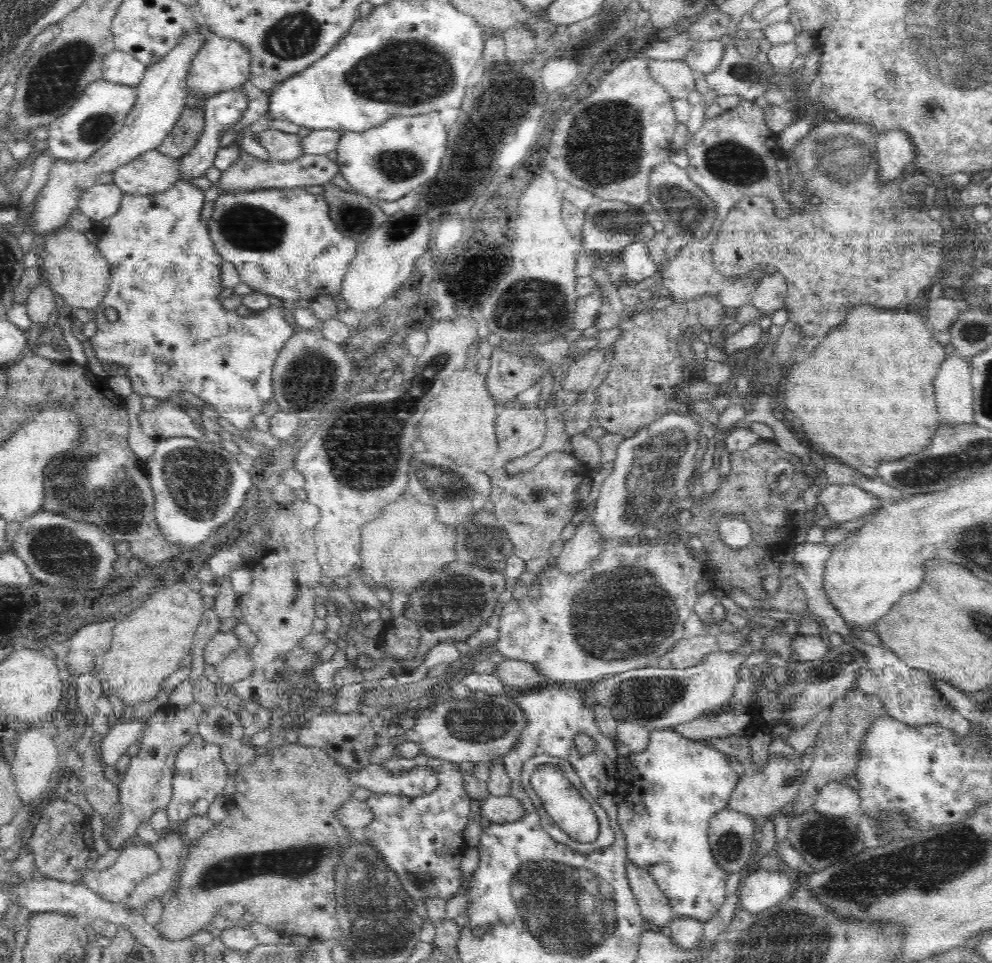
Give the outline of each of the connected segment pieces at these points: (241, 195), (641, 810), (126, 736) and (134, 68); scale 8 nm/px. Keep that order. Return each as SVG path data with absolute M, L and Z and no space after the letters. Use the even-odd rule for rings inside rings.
M305 187L300 188L262 188L262 190L250 190L250 192L234 192L234 194L221 194L214 201L214 210L207 223L210 238L212 239L215 251L225 262L230 262L235 266L240 281L250 286L254 292L271 295L277 299L292 300L294 302L302 299L314 300L314 298L324 295L330 296L332 293L338 293L341 290L342 280L346 274L346 268L356 257L358 243L345 237L330 220L328 203L321 194L308 194Z
M662 727L650 731L646 750L631 752L627 759L634 767L634 778L623 788L625 799L618 805L619 827L627 842L627 860L654 878L676 916L692 917L702 922L710 920L724 904L729 878L729 873L714 860L708 829L710 819L727 809L730 795L739 780L730 757L705 742L681 736L673 727Z
M124 717L117 719L100 743L102 764L116 767L131 745L139 740L145 722L146 719L138 720L138 717L132 721L126 721Z
M116 48L103 58L103 79L114 84L137 86L146 72L146 65Z

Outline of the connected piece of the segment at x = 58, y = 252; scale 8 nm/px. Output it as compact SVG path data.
M62 228L55 234L48 236L43 241L43 245L44 248L42 250L43 253L40 265L42 271L46 275L46 280L52 292L60 294L64 302L68 303L71 307L94 310L101 305L111 284L111 271L110 264L99 251L97 243L90 242L84 233L78 230L73 228Z

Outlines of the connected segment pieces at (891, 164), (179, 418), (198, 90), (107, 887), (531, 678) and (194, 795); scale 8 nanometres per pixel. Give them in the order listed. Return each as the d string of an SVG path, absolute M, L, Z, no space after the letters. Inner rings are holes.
M902 130L878 133L876 139L878 178L884 183L896 182L900 175L914 167L916 151L912 139Z
M169 400L159 401L158 408L152 412L143 410L137 416L142 432L155 440L173 436L204 438L205 432L192 422L190 416L186 416L178 406L174 406Z
M212 35L193 56L190 72L185 78L187 94L196 98L210 98L216 93L240 88L251 75L250 55L237 40Z
M132 845L126 847L120 854L115 863L101 871L96 868L84 868L79 872L81 884L90 889L98 897L110 903L121 903L130 897L130 893L142 879L160 870L161 860L158 852L150 845Z
M505 660L497 664L493 675L504 684L505 692L519 694L525 692L530 686L540 685L546 678L542 676L533 664L523 660Z
M199 735L194 736L176 758L172 798L166 808L171 827L180 827L188 818L207 815L212 802L219 796L227 795L230 788L220 745L208 743Z

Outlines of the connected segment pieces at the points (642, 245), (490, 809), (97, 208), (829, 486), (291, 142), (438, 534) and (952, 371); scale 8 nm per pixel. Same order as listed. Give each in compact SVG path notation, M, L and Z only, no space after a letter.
M645 235L625 246L621 252L621 260L626 267L625 274L630 281L642 283L659 274L659 266L650 259L648 254Z
M489 794L481 800L480 815L492 824L513 823L526 814L527 810L524 809L524 805L509 794L504 796Z
M113 182L108 184L93 183L80 196L78 209L92 221L102 221L118 212L125 193Z
M827 483L817 496L826 518L843 523L864 517L883 508L883 502L875 494L862 490L856 484Z
M269 129L260 132L257 141L268 151L268 161L291 161L303 154L300 137Z
M400 498L398 502L388 504L384 512L362 526L363 572L370 576L377 585L387 587L392 592L411 593L432 574L440 572L442 566L454 562L457 530L455 526L440 524L436 520L436 510L428 504L412 502Z
M950 353L937 374L933 387L942 424L974 423L970 361Z

